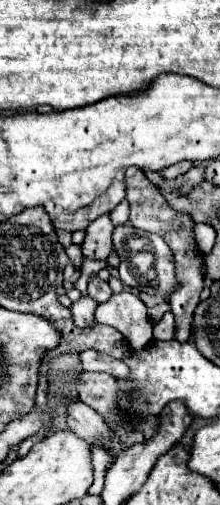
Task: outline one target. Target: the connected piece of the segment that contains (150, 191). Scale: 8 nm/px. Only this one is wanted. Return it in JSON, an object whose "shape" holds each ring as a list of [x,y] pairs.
{"shape":[[[129,167],[125,171],[125,183],[127,183],[127,201],[131,203],[131,217],[129,221],[143,231],[159,233],[165,243],[173,251],[175,259],[175,273],[177,273],[177,287],[169,295],[169,305],[175,315],[175,339],[179,343],[187,343],[191,339],[191,321],[193,311],[199,303],[199,293],[203,289],[203,253],[197,249],[193,241],[193,219],[185,213],[173,211],[165,197],[159,193],[159,189],[145,177],[145,173],[137,167]]]}

